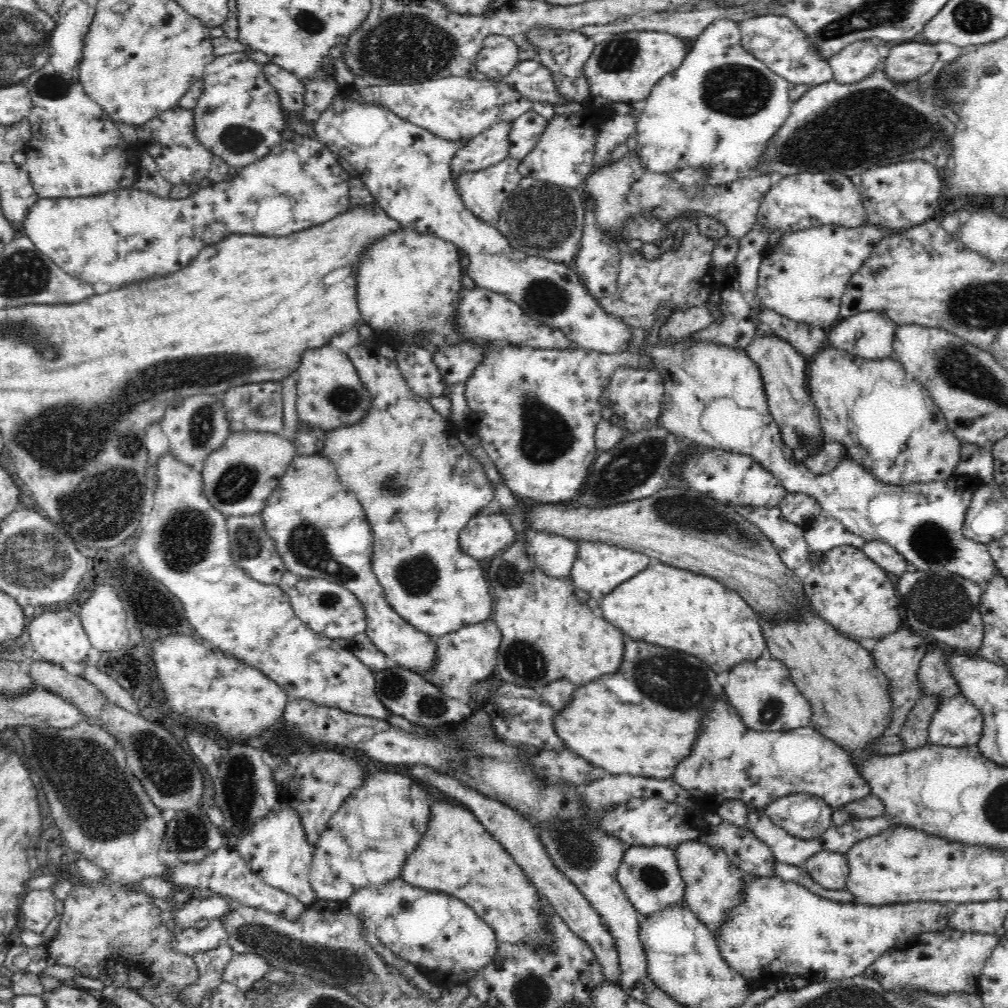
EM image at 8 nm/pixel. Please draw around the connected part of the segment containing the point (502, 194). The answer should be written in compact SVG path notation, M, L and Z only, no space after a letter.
M506 157L498 164L482 171L466 172L456 180L457 191L482 223L495 224L506 197L520 184L523 176L518 170L519 161Z

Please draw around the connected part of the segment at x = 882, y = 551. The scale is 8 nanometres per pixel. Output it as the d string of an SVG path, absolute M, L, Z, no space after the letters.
M865 541L862 552L888 574L894 574L900 578L906 572L907 560L887 542Z

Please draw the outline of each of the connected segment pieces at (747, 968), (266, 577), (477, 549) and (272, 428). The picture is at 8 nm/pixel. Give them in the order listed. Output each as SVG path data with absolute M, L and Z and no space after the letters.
M744 874L742 902L730 910L726 924L716 930L717 944L729 968L747 981L764 978L767 974L779 978L791 977L798 983L826 982L854 978L864 972L884 952L917 938L922 933L942 933L947 928L951 906L944 903L914 901L893 905L839 903L810 892L795 882L774 878L757 878Z
M261 513L246 516L227 516L229 547L232 560L250 578L262 584L278 585L287 571L285 562L277 553L272 537L266 532Z
M491 505L481 511L460 532L461 549L476 560L498 555L514 542L518 534L506 514L495 509L498 507Z
M283 381L242 384L224 392L221 398L232 432L280 433L283 428Z

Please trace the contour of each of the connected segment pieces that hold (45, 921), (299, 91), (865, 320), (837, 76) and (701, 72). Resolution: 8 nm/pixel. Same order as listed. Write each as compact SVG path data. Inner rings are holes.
M52 888L28 891L20 907L24 928L42 935L50 921L57 915L54 906L56 898Z
M274 63L263 65L263 73L279 94L282 109L301 114L304 108L304 81Z
M860 312L842 319L827 335L827 344L864 360L890 358L897 324L881 312Z
M870 40L854 42L829 60L833 70L833 80L840 84L854 84L874 74L880 68L880 58L876 46Z
M728 19L718 20L710 24L700 35L698 39L689 43L687 56L684 58L682 66L676 68L674 72L663 76L654 85L652 92L645 98L645 108L636 126L637 153L642 168L645 168L648 172L667 173L680 170L684 167L694 167L706 171L706 175L708 175L708 180L706 181L708 181L710 185L730 184L730 182L734 182L734 180L759 174L759 172L755 172L756 166L760 164L760 160L762 160L762 156L764 156L764 150L766 150L766 146L768 146L768 140L780 130L780 127L786 123L788 116L790 116L792 102L788 97L789 82L781 76L778 76L775 72L772 72L763 62L760 62L760 60L743 48L741 30L736 21Z

